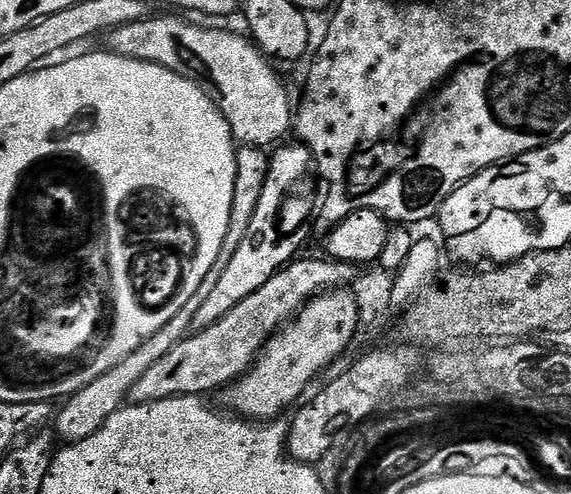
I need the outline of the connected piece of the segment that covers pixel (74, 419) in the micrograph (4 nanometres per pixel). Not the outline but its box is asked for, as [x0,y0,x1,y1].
[55,147,270,445]

